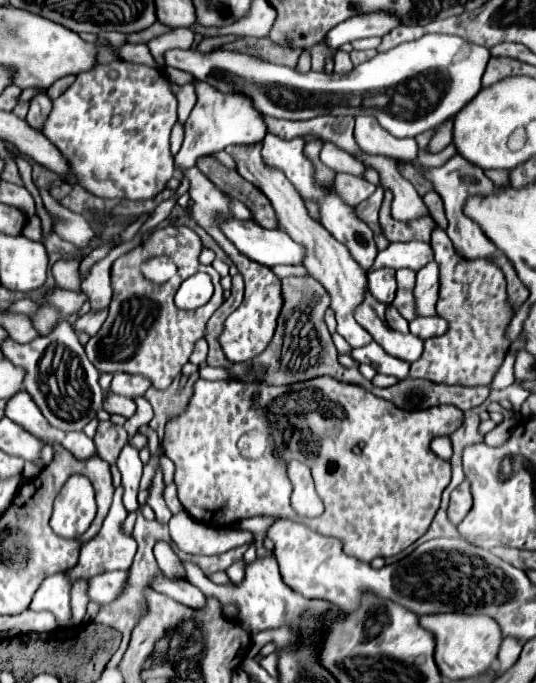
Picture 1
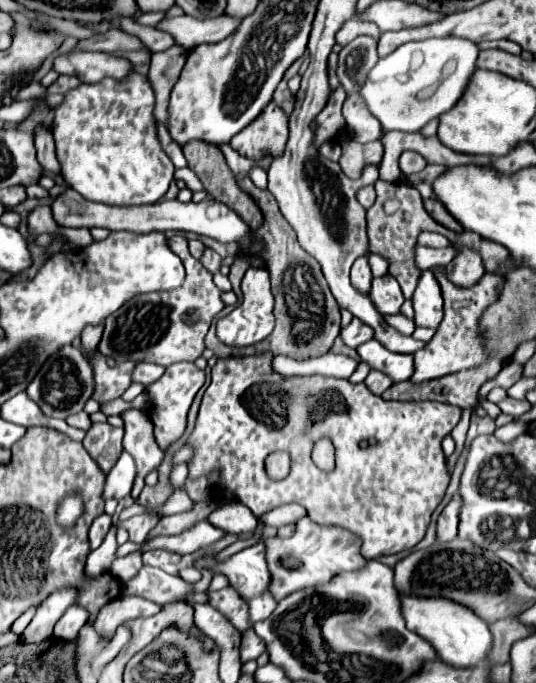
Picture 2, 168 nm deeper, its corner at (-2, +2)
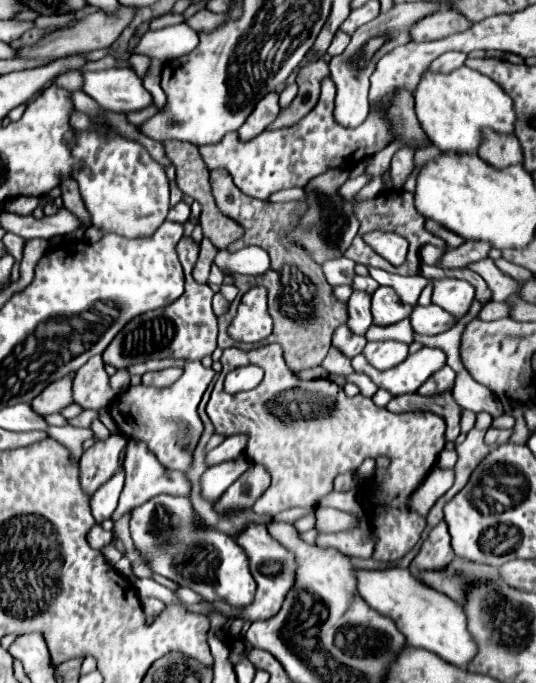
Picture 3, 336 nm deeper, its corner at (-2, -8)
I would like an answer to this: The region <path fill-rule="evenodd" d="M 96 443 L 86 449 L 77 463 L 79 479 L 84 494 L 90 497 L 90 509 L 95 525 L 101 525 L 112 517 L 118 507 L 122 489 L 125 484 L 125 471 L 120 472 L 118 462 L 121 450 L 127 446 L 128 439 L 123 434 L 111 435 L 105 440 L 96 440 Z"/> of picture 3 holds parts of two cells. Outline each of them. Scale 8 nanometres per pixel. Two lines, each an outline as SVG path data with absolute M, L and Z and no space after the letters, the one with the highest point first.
M117 433L95 442L91 448L86 449L77 463L81 487L89 497L119 471L120 453L127 446L128 439Z
M118 471L94 494L91 494L90 509L95 525L101 525L102 522L112 517L114 510L118 507L124 484L125 471Z

